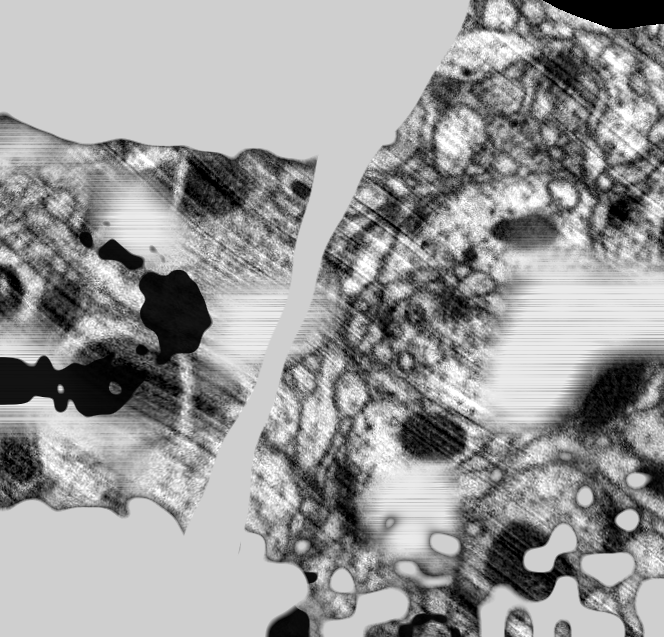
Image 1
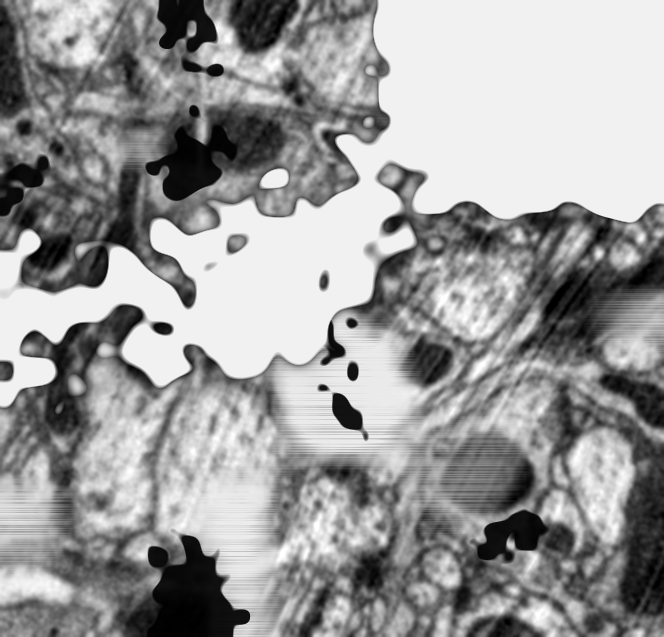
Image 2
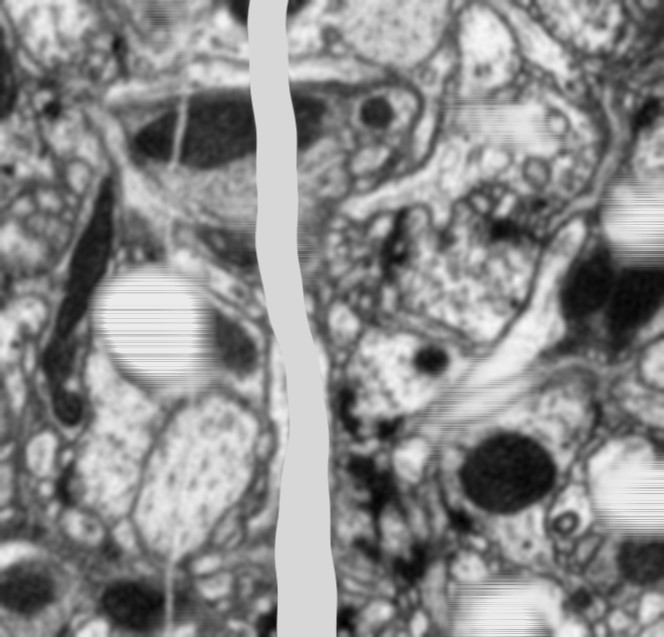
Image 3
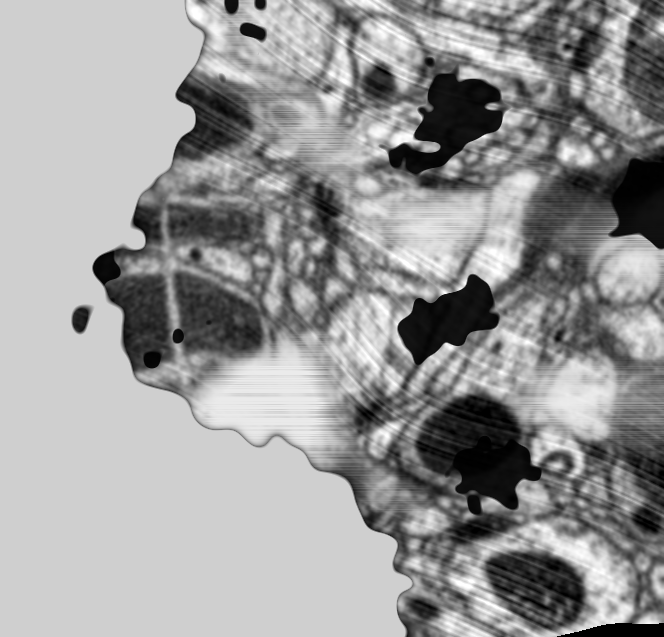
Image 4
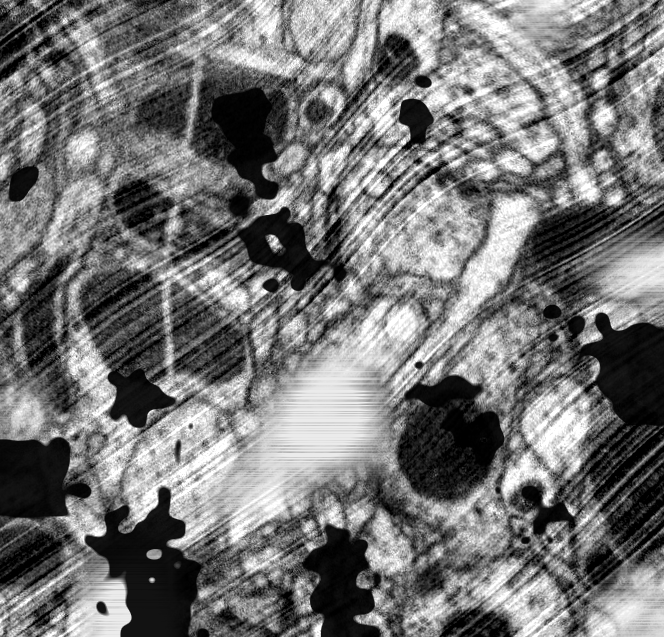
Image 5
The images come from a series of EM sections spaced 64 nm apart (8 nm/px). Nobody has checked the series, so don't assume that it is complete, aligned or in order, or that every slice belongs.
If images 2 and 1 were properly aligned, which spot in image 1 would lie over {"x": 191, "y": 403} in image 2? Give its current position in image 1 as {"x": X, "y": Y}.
{"x": 167, "y": 461}

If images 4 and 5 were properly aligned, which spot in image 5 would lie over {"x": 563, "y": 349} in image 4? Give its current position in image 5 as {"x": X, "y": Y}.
{"x": 541, "y": 379}

